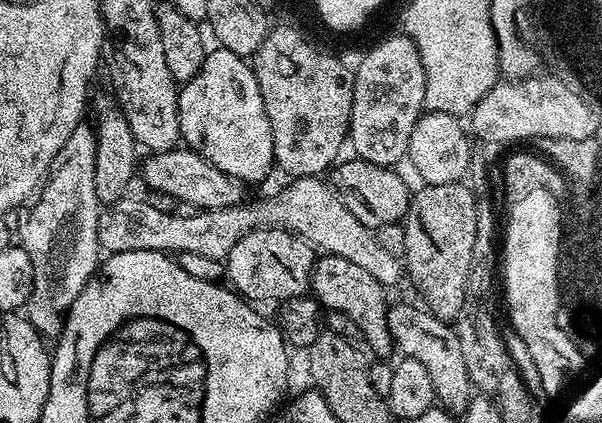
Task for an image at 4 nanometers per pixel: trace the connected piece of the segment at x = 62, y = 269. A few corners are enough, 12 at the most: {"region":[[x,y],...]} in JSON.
{"region":[[74,127],[20,229],[41,331],[102,261],[95,128]]}

